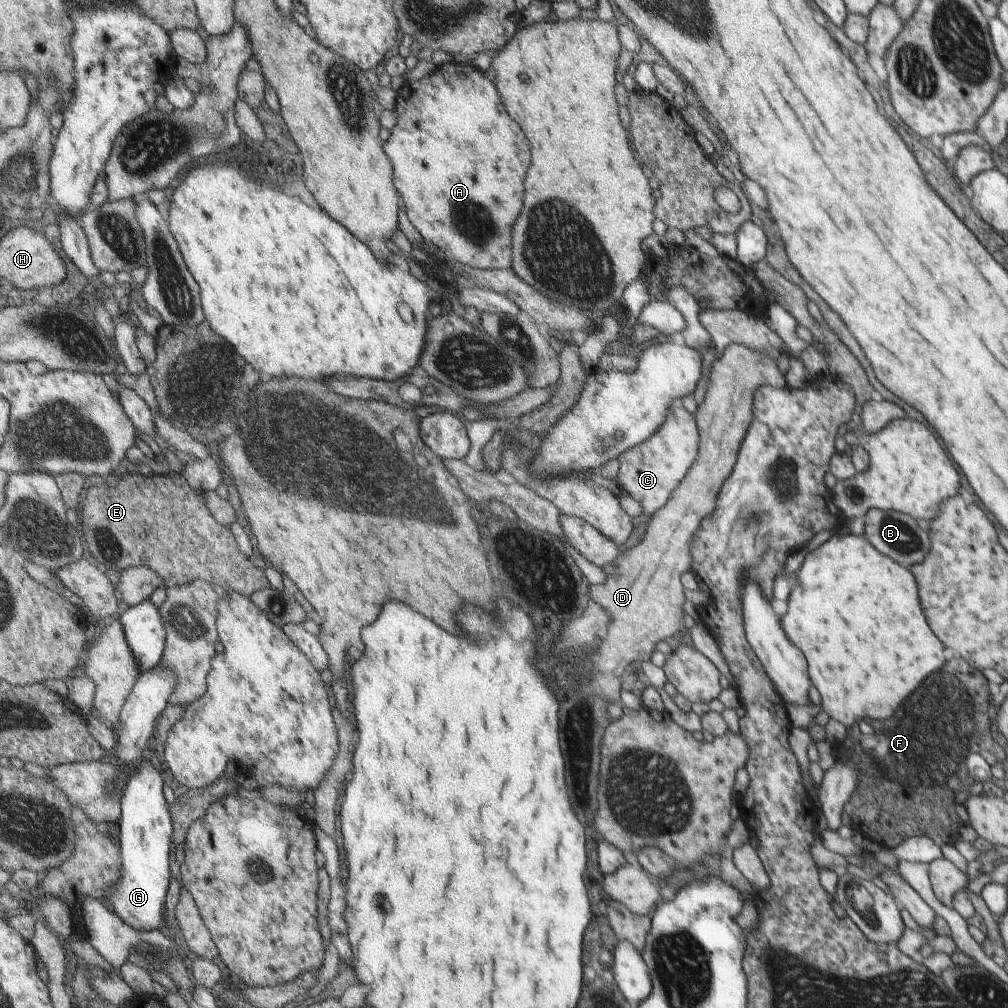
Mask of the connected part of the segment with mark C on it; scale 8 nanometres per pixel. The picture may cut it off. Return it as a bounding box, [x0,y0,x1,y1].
[615,406,699,516]

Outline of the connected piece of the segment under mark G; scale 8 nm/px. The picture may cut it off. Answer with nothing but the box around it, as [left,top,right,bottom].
[106,759,174,931]

